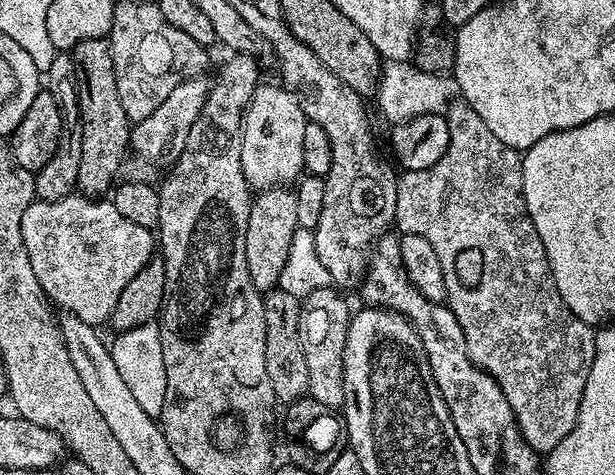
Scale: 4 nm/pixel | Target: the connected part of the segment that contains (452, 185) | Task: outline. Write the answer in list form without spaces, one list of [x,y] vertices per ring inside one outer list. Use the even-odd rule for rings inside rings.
[[[454,101],[449,104],[444,112],[445,120],[449,126],[451,133],[451,141],[447,145],[447,153],[443,153],[443,157],[439,157],[439,161],[435,161],[435,165],[431,165],[431,169],[419,169],[418,171],[406,171],[397,179],[397,200],[395,201],[395,227],[401,235],[418,235],[425,237],[431,243],[431,249],[435,249],[435,257],[439,257],[439,269],[443,269],[443,281],[445,282],[445,298],[444,302],[451,309],[451,313],[455,313],[455,321],[459,321],[459,329],[463,329],[463,337],[467,341],[467,353],[471,357],[473,364],[479,369],[486,371],[490,377],[499,385],[499,389],[503,391],[503,397],[507,397],[507,405],[511,405],[511,409],[515,413],[515,421],[521,430],[523,441],[527,445],[531,445],[531,449],[538,453],[547,453],[551,449],[555,449],[555,445],[559,445],[559,441],[563,441],[563,437],[567,437],[573,431],[573,426],[577,424],[579,417],[579,405],[583,401],[583,389],[587,385],[587,373],[591,373],[591,361],[595,357],[595,331],[592,326],[583,321],[579,321],[579,317],[575,317],[575,313],[571,313],[571,309],[567,309],[567,305],[563,301],[563,297],[559,297],[559,289],[553,280],[551,273],[551,265],[547,261],[547,253],[543,249],[543,241],[539,241],[539,233],[535,233],[535,225],[531,221],[531,217],[527,213],[527,205],[523,201],[523,173],[521,172],[521,155],[513,147],[503,145],[503,141],[499,141],[499,137],[495,137],[495,133],[491,133],[491,129],[487,129],[487,125],[483,125],[483,117],[479,117],[479,113],[475,113],[475,109],[471,109],[471,105],[464,101]]]

